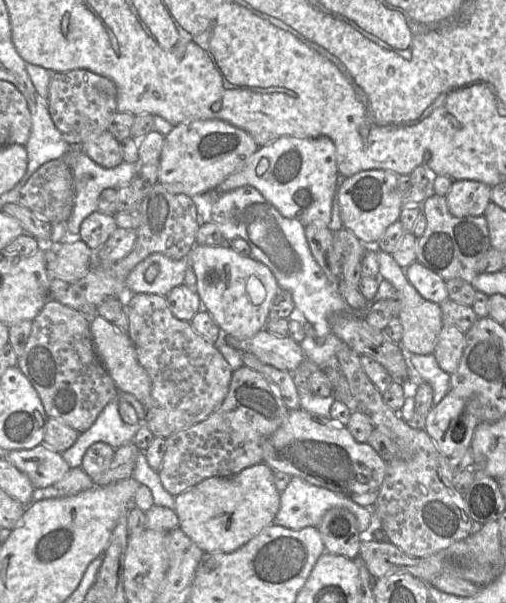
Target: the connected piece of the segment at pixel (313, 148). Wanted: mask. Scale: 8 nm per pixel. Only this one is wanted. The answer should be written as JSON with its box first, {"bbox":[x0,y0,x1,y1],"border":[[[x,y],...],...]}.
{"bbox":[212,136,340,226],"border":[[[282,136],[259,147],[240,170],[229,175],[212,191],[223,194],[250,185],[282,216],[296,219],[304,226],[310,223],[328,225],[331,220],[333,196],[336,189],[338,192],[340,183],[336,147],[329,137]]]}

